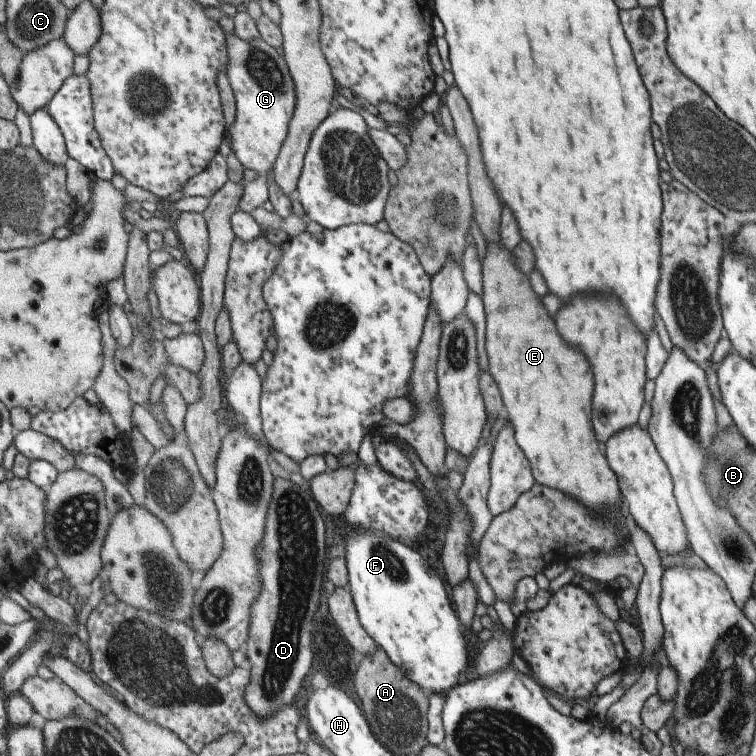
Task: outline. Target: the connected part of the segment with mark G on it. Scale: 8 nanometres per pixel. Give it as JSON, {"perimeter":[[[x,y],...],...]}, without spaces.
{"perimeter":[[[225,33],[225,66],[227,80],[235,100],[234,121],[227,130],[230,145],[242,168],[255,170],[257,178],[245,183],[237,202],[237,210],[250,212],[262,206],[268,199],[267,188],[270,180],[267,172],[271,170],[280,146],[288,132],[288,124],[295,108],[295,89],[283,56],[275,48],[263,42],[261,37],[241,40],[235,34]]]}

